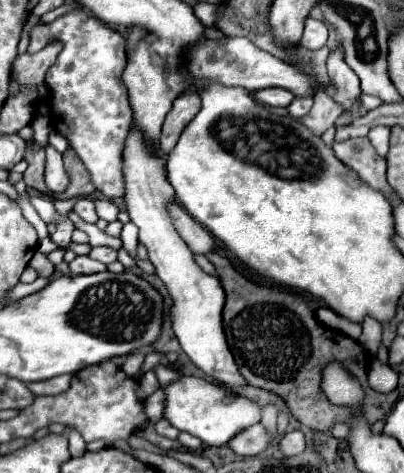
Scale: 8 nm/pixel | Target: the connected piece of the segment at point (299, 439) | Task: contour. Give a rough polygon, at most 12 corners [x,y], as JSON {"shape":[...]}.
{"shape":[[301,431],[285,433],[281,453],[287,457],[305,451],[305,435]]}

